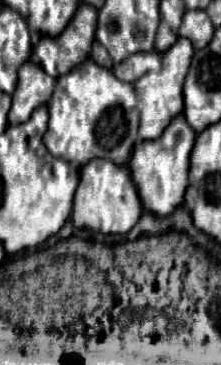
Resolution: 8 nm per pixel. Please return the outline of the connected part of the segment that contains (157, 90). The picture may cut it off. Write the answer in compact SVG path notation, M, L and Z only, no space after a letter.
M179 38L169 52L163 54L163 68L157 74L145 74L135 82L135 94L137 94L137 110L141 114L141 124L139 124L139 138L141 140L153 140L161 136L165 130L165 124L177 114L183 112L183 84L185 76L189 72L189 64L193 58L193 46L189 40Z

